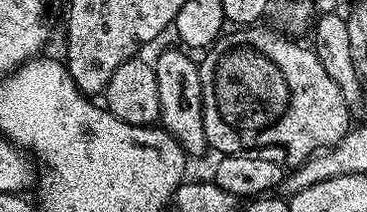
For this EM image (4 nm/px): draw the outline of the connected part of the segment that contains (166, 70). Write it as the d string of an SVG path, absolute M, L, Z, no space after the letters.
M175 46L176 48L168 48L165 50L164 53L161 54L160 57L157 58L157 60L154 60L154 67L156 69L156 77L158 78L158 102L160 103L160 118L159 123L162 125L165 132L169 132L172 137L174 137L175 140L177 140L182 147L184 147L185 153L189 157L192 156L200 156L203 154L203 152L206 152L206 149L208 148L208 139L206 138L206 126L203 122L203 114L204 114L204 103L202 102L202 82L200 81L200 65L197 63L197 61L194 59L191 60L189 53L185 51L183 47Z

